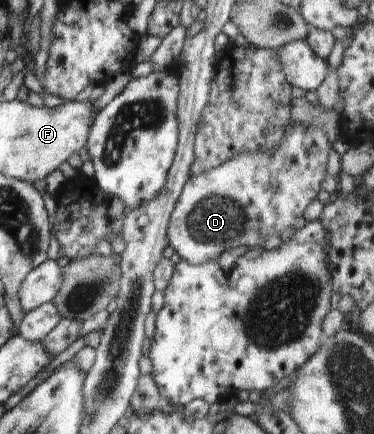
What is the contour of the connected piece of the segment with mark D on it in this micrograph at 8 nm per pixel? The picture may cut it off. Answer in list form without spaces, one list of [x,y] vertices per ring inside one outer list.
[[[291,122],[284,131],[283,140],[272,153],[239,153],[214,169],[187,179],[171,211],[166,232],[168,245],[174,248],[181,259],[198,265],[208,260],[216,261],[221,252],[228,248],[261,247],[265,238],[279,236],[283,230],[294,224],[298,216],[303,216],[305,208],[317,198],[319,185],[327,174],[327,152],[332,144],[317,127]]]

